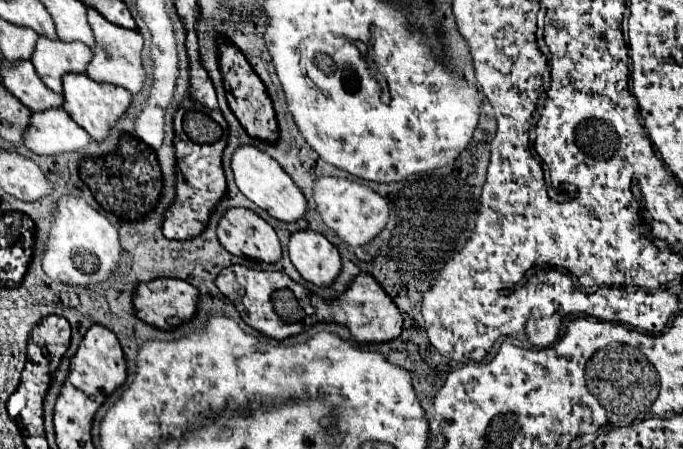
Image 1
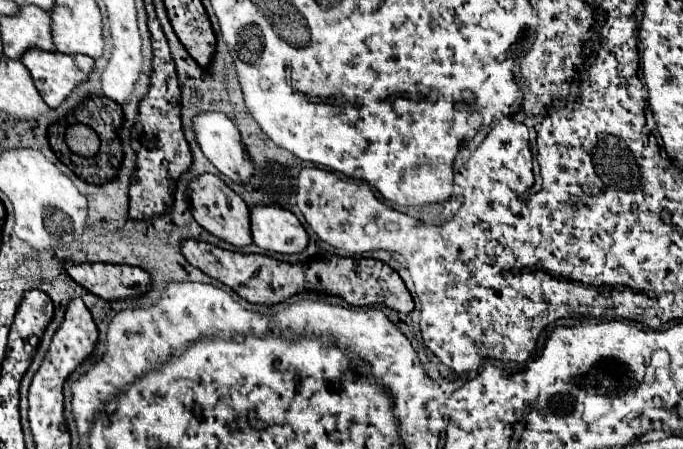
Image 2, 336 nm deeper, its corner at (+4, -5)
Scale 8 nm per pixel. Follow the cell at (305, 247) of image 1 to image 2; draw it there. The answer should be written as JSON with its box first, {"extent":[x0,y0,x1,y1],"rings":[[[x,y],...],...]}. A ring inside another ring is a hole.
{"extent":[250,205,308,255],"rings":[[[266,205],[252,207],[250,223],[254,243],[266,251],[292,255],[308,247],[308,233],[292,211]]]}

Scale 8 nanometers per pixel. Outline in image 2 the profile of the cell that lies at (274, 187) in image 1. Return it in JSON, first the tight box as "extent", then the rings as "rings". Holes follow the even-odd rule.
{"extent":[194,113,254,183],"rings":[[[200,113],[194,121],[194,131],[196,131],[196,141],[200,143],[200,149],[204,151],[204,155],[212,161],[212,165],[226,175],[228,179],[232,179],[234,183],[248,183],[254,175],[254,163],[248,157],[246,145],[240,137],[240,131],[236,129],[236,125],[220,113]]]}

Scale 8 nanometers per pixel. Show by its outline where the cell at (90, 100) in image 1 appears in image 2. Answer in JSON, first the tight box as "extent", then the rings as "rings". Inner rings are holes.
{"extent":[22,51,94,109],"rings":[[[28,51],[22,55],[22,63],[28,67],[38,93],[48,107],[56,109],[64,99],[72,95],[76,87],[88,81],[94,71],[94,59],[86,55],[64,55],[46,51]]]}

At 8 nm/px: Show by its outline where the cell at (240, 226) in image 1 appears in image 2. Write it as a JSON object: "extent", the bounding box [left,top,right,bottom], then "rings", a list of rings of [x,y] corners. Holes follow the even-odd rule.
{"extent":[188,175,252,247],"rings":[[[202,175],[198,179],[192,179],[190,193],[188,193],[190,211],[198,225],[202,225],[208,233],[216,235],[218,239],[236,245],[236,247],[248,247],[252,245],[252,233],[250,233],[250,209],[248,205],[220,179],[214,175]]]}

